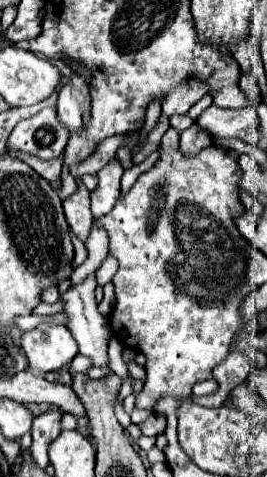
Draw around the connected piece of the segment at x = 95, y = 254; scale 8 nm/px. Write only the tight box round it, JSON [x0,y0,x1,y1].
[72,219,108,283]

